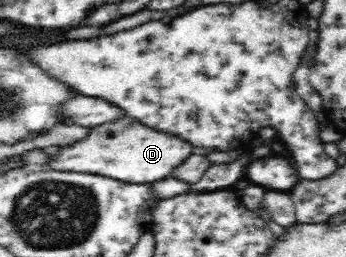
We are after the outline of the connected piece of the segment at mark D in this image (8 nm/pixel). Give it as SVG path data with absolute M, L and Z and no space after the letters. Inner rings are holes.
M126 115L123 118L91 127L91 132L83 140L72 145L63 146L62 151L56 156L51 156L51 162L47 166L43 166L43 168L44 170L85 172L92 175L107 176L124 183L153 183L164 177L169 177L171 170L175 170L179 164L183 164L187 160L188 156L192 155L193 147L191 143L187 143L187 141L171 135L171 133L157 131L141 123L141 121Z

